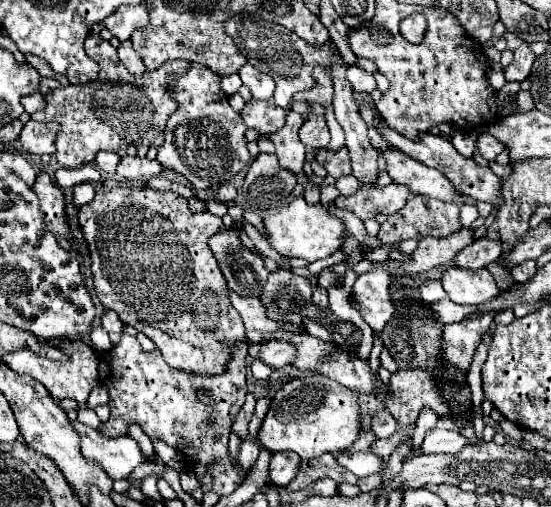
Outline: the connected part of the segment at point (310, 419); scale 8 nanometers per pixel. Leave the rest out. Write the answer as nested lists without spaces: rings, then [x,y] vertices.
[[[306,374],[294,378],[272,396],[256,440],[268,452],[292,450],[302,460],[312,460],[324,452],[336,456],[340,450],[350,448],[358,436],[358,426],[360,408],[354,394],[322,374]]]

